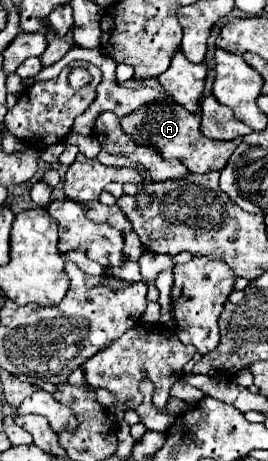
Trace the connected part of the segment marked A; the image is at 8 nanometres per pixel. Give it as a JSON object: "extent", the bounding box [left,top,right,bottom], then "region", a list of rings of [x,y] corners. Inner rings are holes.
{"extent":[120,104,242,174],"region":[[[178,104],[140,106],[132,114],[120,118],[120,124],[122,124],[124,132],[128,132],[128,136],[132,136],[138,144],[158,148],[164,158],[178,158],[182,164],[186,164],[186,168],[190,172],[196,172],[196,174],[222,170],[226,166],[228,158],[232,156],[232,152],[242,142],[242,138],[236,138],[230,142],[218,142],[218,140],[206,138],[200,130],[200,116],[190,116]]]}

